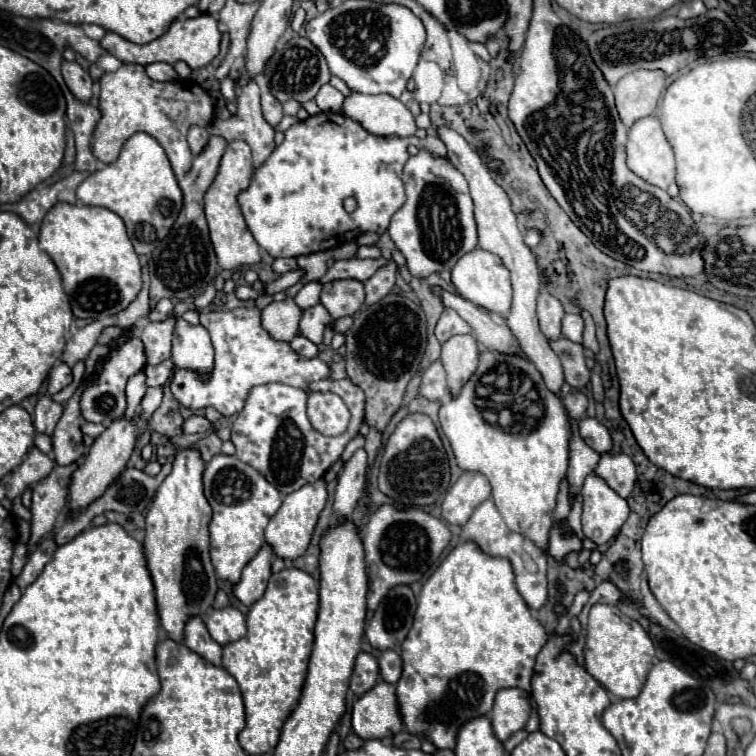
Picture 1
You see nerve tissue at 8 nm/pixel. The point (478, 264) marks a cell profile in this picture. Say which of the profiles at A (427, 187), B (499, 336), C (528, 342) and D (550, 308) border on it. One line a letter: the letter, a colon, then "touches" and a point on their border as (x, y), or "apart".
A: touches (463, 255)
B: touches (481, 306)
C: touches (508, 271)
D: apart

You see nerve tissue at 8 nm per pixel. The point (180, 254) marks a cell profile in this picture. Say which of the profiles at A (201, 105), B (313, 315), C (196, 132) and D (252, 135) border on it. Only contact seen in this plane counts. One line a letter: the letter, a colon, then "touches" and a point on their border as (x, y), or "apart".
A: touches (189, 169)
B: apart
C: touches (204, 148)
D: touches (220, 137)

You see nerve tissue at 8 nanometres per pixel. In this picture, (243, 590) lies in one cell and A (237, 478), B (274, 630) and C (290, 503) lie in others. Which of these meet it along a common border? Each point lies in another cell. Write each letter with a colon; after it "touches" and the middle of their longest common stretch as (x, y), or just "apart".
A: touches (247, 563)
B: touches (264, 590)
C: touches (270, 547)

